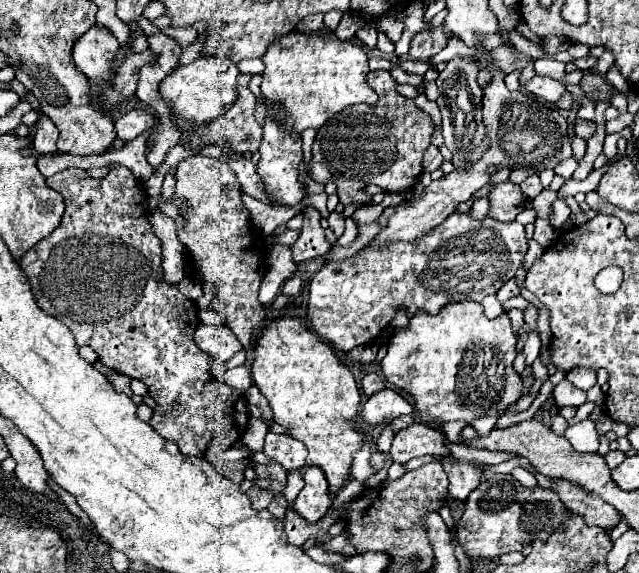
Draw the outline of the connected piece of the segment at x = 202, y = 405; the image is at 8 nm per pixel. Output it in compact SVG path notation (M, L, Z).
M110 164L108 168L110 168L110 170L108 170L108 174L106 174L104 178L92 178L86 170L80 170L80 168L66 168L66 170L62 170L62 172L54 174L54 176L50 176L50 178L46 178L46 184L48 184L52 190L56 190L56 192L60 192L60 194L64 196L66 212L64 212L64 216L62 216L62 224L60 224L50 236L46 236L44 240L40 240L32 250L28 250L28 252L20 258L20 266L22 266L24 274L28 276L28 280L30 280L30 284L32 284L32 294L34 294L36 302L40 304L40 308L42 308L44 312L52 314L54 318L58 318L62 324L66 324L66 326L70 328L70 332L74 334L78 346L90 346L90 348L98 354L98 358L100 358L100 362L102 362L104 366L116 368L118 372L122 372L122 374L126 374L126 376L130 376L130 378L138 378L138 380L142 380L142 382L148 386L150 396L152 396L152 398L156 400L156 404L158 404L158 408L154 410L154 418L152 418L152 422L150 422L152 428L154 428L156 432L160 432L166 440L176 442L178 448L180 448L180 452L182 452L184 456L204 458L204 460L212 462L214 468L216 468L220 474L224 474L224 476L228 476L232 482L240 484L240 482L244 480L244 474L242 474L242 472L244 472L244 468L246 468L246 462L226 464L226 462L222 462L220 454L222 454L226 448L230 448L234 442L238 442L240 436L242 436L244 430L246 430L246 424L248 424L248 402L246 402L246 396L240 396L236 390L232 390L230 386L226 386L222 380L210 380L210 362L212 362L212 358L206 356L206 354L194 344L194 332L196 332L196 328L198 328L198 324L200 324L198 306L196 306L192 300L188 300L188 298L178 290L178 286L174 286L174 284L170 284L170 282L164 280L164 270L162 270L162 242L160 242L160 238L152 232L152 224L150 224L150 220L148 220L148 192L146 192L144 184L142 184L126 166Z

